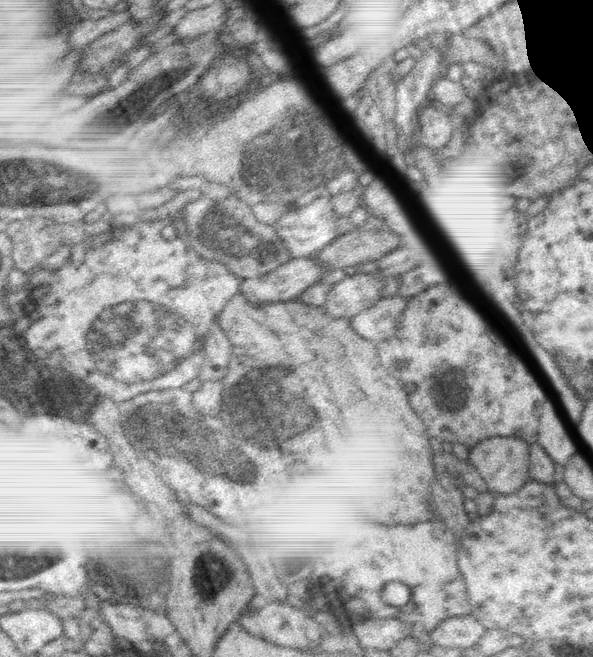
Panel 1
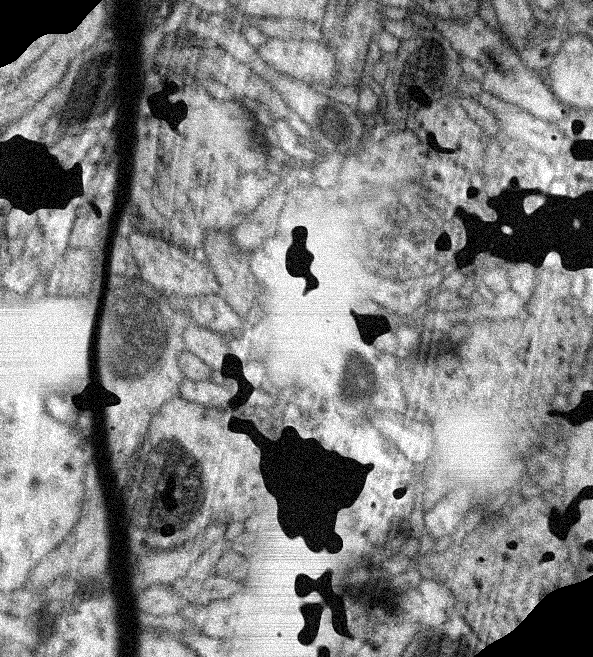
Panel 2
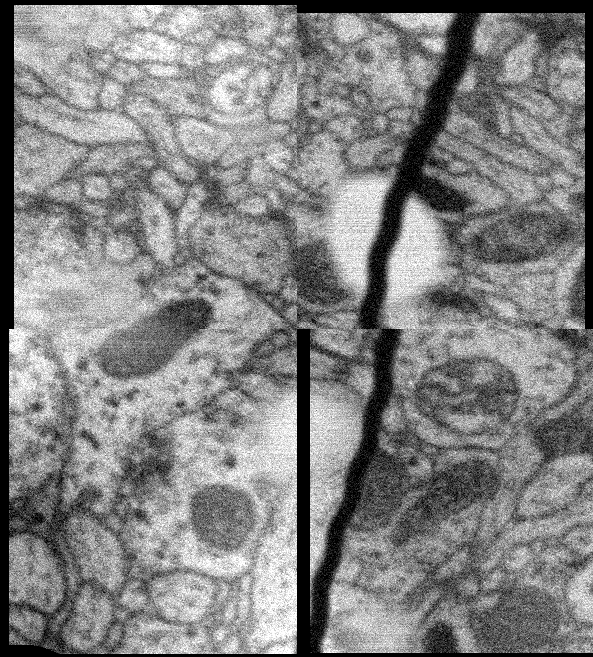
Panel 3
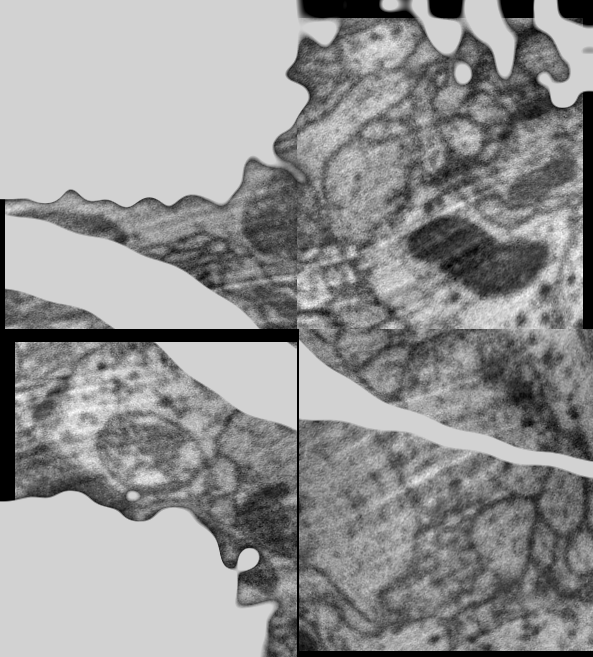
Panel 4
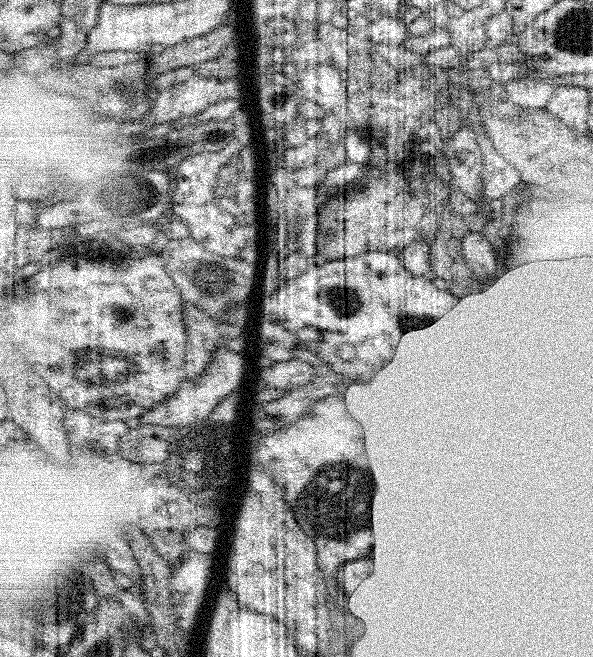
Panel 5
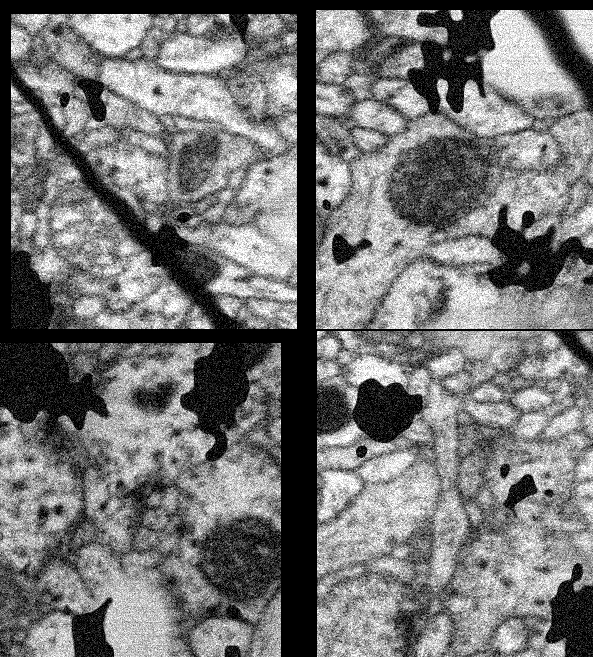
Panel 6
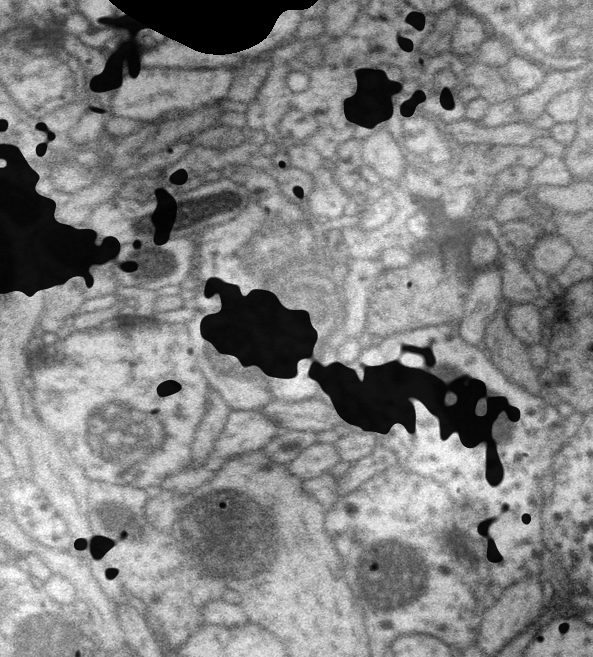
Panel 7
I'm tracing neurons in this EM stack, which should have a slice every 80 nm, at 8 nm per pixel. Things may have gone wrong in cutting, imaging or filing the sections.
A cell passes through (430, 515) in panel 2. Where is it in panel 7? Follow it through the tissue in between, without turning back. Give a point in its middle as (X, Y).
(525, 320)

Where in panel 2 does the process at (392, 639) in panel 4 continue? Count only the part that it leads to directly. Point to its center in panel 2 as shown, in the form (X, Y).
(18, 493)

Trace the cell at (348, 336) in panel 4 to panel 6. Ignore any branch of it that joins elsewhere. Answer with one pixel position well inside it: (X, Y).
(371, 115)

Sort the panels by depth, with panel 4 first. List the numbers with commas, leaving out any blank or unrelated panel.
4, 1, 3, 7, 5, 6, 2

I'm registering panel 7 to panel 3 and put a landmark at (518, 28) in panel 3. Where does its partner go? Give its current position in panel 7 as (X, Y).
(95, 43)

